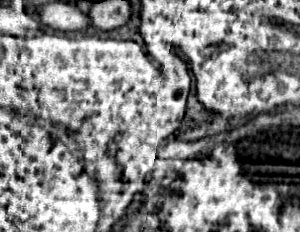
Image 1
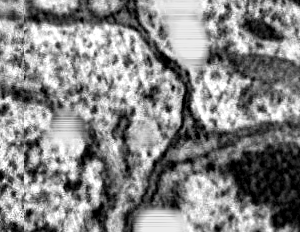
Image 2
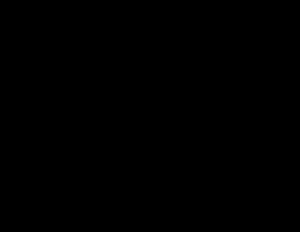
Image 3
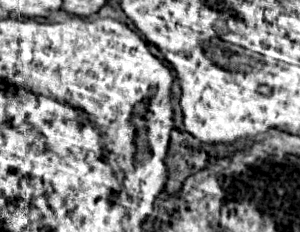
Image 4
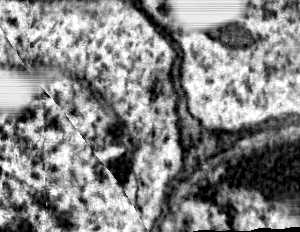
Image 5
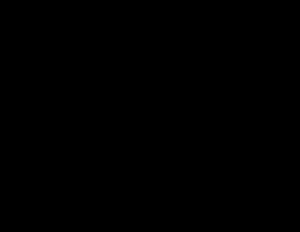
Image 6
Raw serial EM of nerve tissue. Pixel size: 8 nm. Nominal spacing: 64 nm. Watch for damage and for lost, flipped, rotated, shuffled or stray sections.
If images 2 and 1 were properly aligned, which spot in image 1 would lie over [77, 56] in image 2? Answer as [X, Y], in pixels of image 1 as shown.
[74, 68]

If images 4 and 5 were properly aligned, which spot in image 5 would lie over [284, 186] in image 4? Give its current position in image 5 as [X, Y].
[292, 168]

